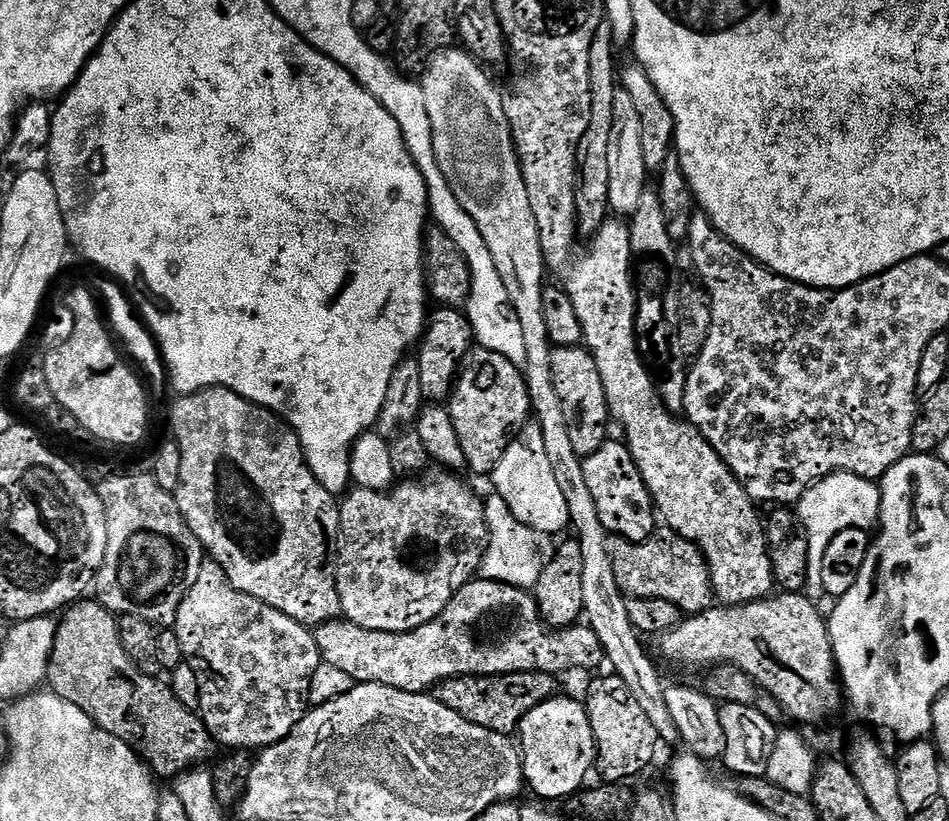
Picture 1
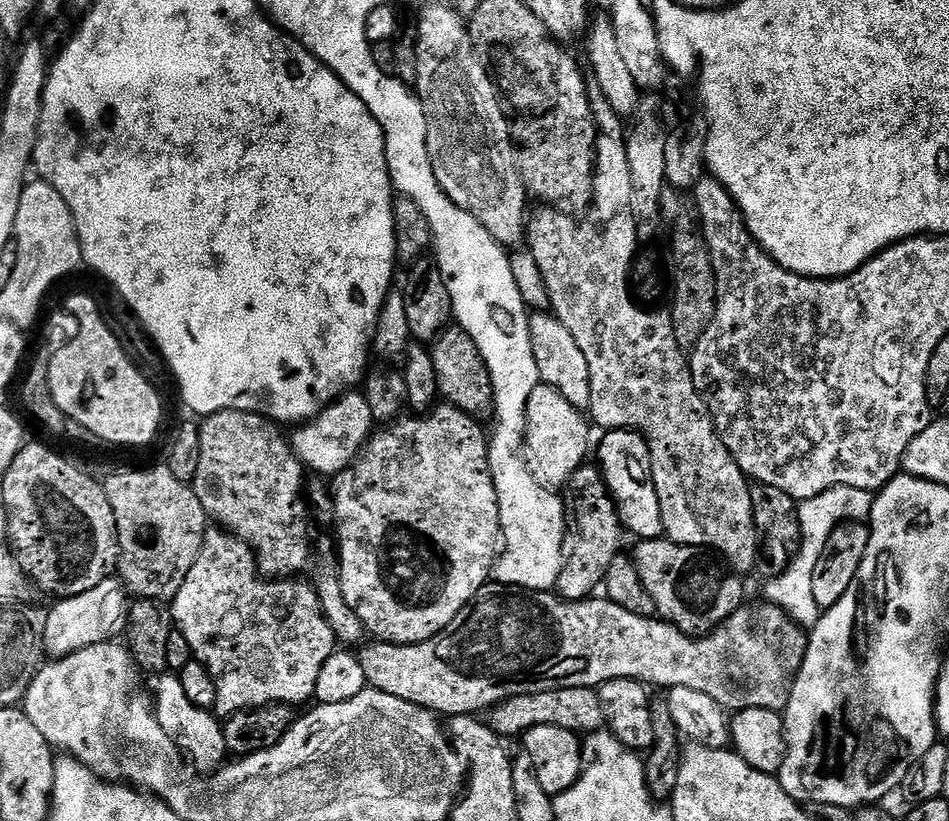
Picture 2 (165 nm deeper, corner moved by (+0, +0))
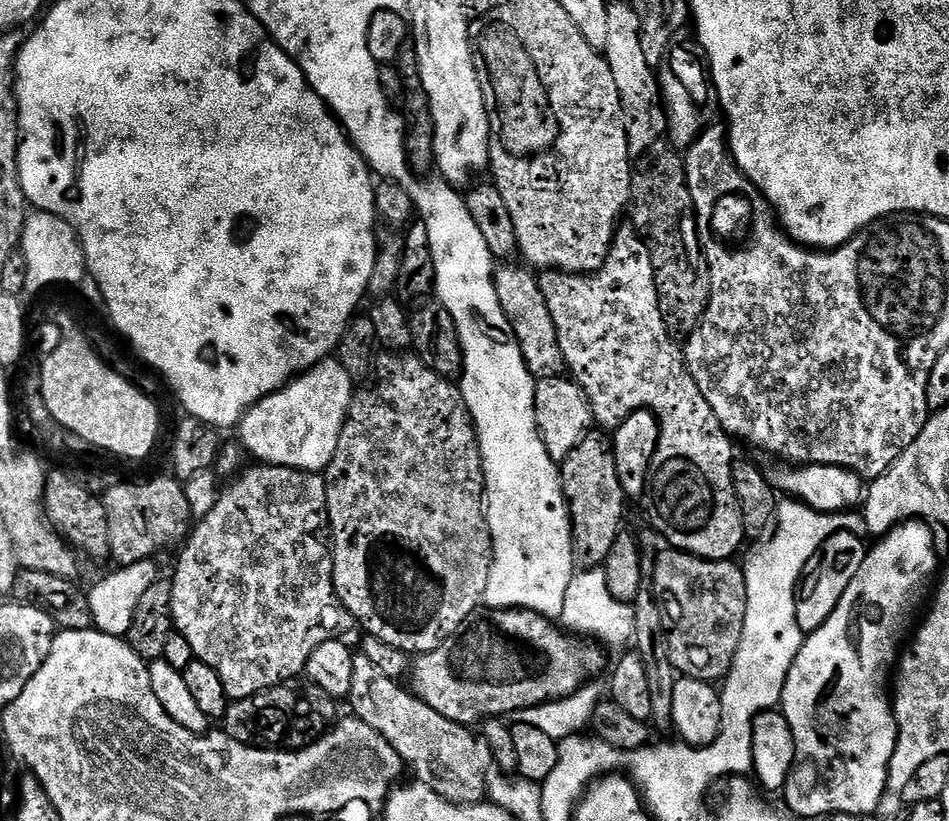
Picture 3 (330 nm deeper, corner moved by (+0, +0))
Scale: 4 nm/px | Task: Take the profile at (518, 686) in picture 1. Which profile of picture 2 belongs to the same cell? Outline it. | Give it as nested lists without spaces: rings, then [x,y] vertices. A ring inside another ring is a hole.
[[[563,688],[546,690],[542,694],[524,694],[497,704],[491,709],[490,716],[490,726],[501,738],[523,737],[524,733],[534,730],[534,726],[558,726],[562,730],[587,734],[601,731],[606,724],[604,703],[594,688]]]

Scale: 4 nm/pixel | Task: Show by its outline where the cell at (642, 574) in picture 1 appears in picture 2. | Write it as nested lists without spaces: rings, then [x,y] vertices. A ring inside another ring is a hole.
[[[667,538],[641,540],[635,546],[636,569],[642,578],[642,586],[646,586],[646,590],[650,590],[650,598],[654,598],[659,619],[665,620],[667,624],[673,624],[686,635],[697,638],[707,636],[730,619],[745,603],[744,584],[740,581],[743,579],[735,571],[724,572],[725,565],[719,559],[711,560],[707,556],[709,555],[707,551],[691,544],[675,544],[673,540]]]

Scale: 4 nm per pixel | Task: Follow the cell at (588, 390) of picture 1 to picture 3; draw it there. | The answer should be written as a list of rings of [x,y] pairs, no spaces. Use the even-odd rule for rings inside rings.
[[[516,262],[497,267],[498,302],[502,302],[502,310],[514,330],[516,339],[520,341],[522,358],[530,374],[536,380],[554,378],[561,375],[566,368],[562,346],[558,346],[558,330],[554,326],[554,318],[550,318],[550,306],[546,306],[546,294],[540,289],[537,273],[524,268],[519,268]]]

